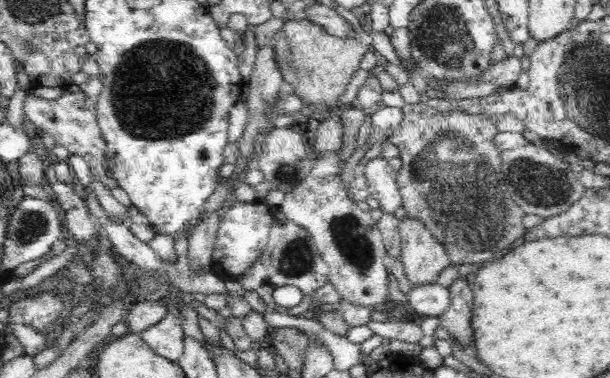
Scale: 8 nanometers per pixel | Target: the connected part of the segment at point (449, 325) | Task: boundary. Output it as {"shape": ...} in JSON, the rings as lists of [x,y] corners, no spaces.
{"shape":[[[460,277],[447,288],[451,301],[448,310],[440,317],[441,328],[449,332],[448,341],[454,338],[466,348],[474,347],[472,313],[474,309],[473,290],[466,277]]]}

